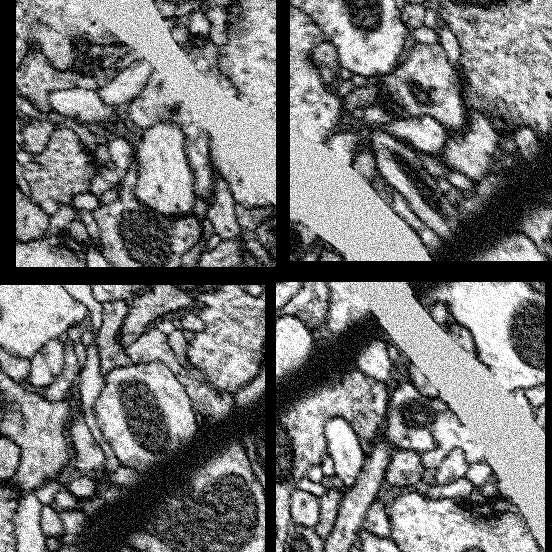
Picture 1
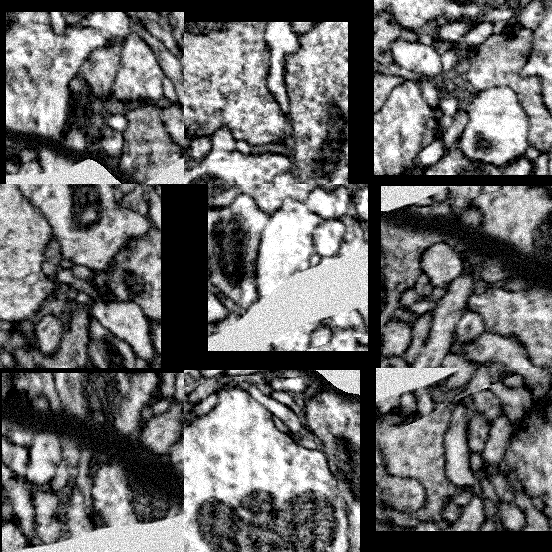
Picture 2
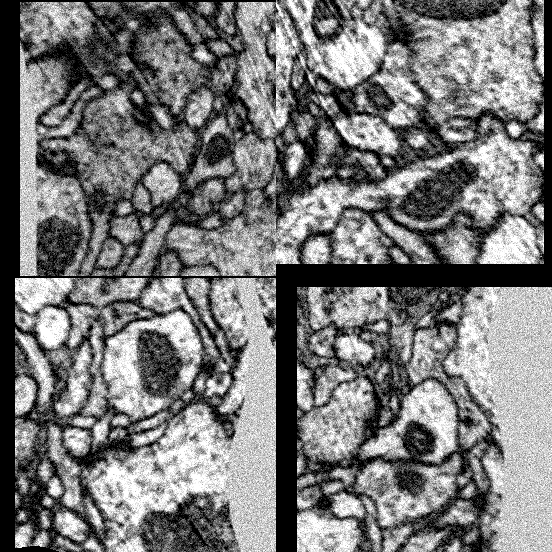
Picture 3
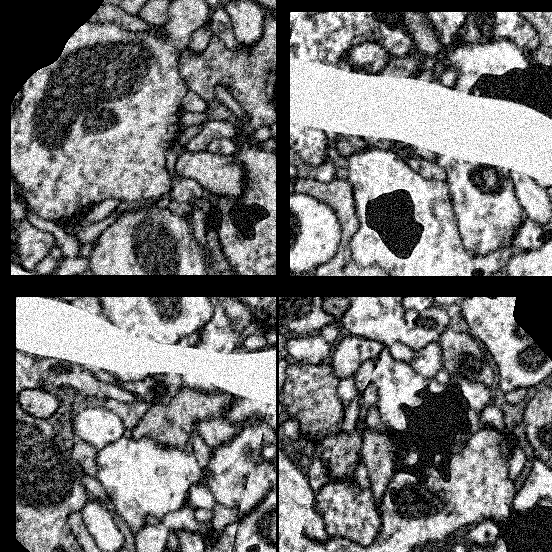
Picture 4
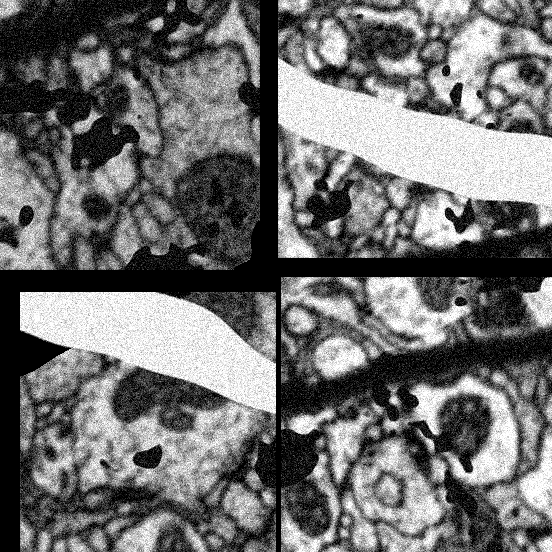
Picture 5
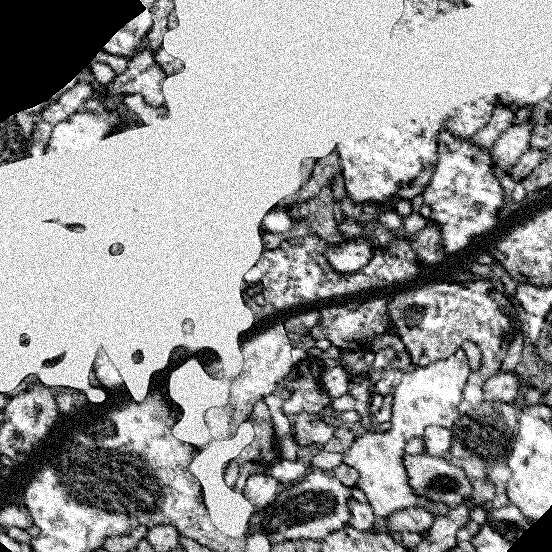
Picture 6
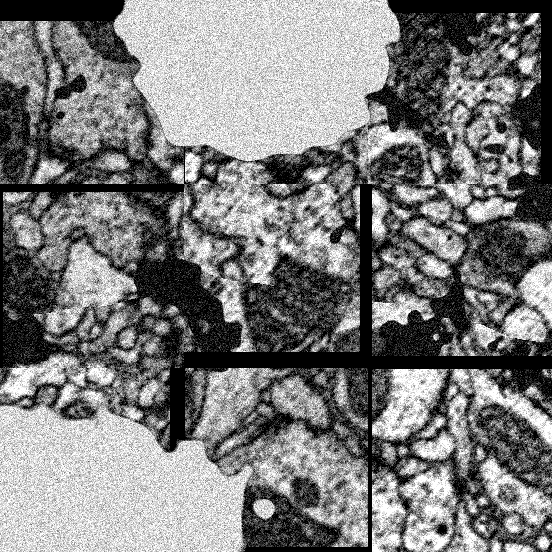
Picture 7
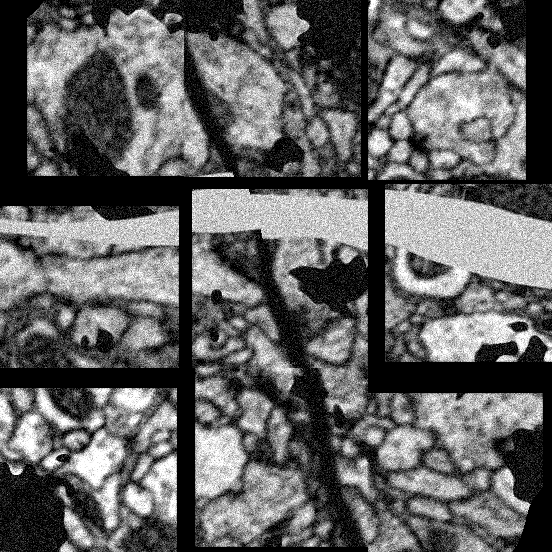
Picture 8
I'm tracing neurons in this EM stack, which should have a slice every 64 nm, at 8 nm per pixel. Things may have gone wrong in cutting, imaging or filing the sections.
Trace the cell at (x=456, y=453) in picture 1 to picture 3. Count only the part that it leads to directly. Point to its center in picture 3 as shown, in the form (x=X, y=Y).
(x=234, y=207)

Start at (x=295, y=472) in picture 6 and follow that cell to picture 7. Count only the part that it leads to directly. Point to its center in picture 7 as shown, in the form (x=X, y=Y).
(x=132, y=414)

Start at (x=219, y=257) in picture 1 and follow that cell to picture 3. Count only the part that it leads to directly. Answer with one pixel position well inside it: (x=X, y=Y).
(x=463, y=513)

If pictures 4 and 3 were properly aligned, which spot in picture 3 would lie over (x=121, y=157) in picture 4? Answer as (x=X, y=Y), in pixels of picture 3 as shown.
(x=187, y=461)

